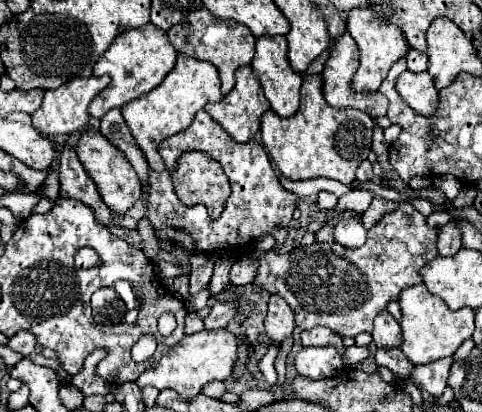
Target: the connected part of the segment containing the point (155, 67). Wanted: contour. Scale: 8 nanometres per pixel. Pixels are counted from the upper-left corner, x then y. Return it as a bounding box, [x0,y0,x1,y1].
[90,24,176,118]

